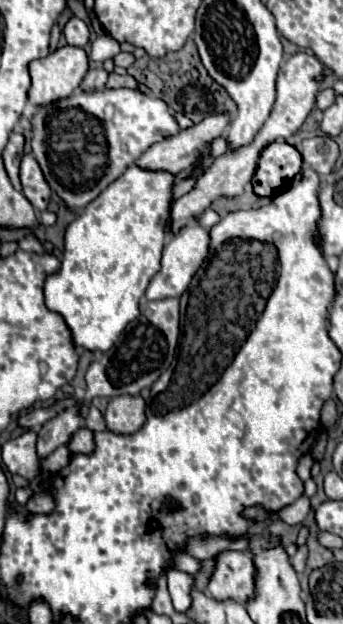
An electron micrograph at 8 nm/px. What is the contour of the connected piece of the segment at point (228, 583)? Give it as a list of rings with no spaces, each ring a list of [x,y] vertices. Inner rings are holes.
[[[222,552],[216,560],[216,572],[208,582],[208,590],[216,600],[250,602],[254,598],[256,566],[250,552]]]

